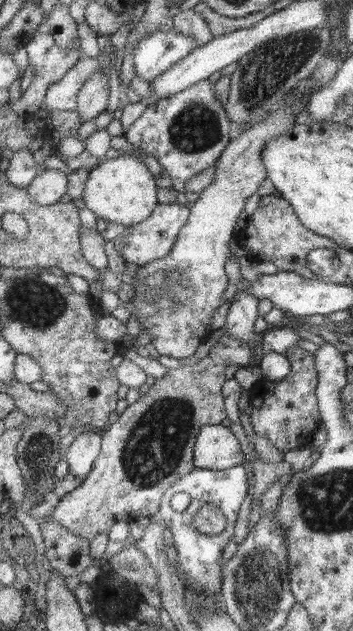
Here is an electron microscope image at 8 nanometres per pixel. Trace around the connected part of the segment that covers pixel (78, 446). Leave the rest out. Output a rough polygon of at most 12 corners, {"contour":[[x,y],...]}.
{"contour":[[100,432],[79,434],[67,448],[71,474],[85,480],[102,445]]}

